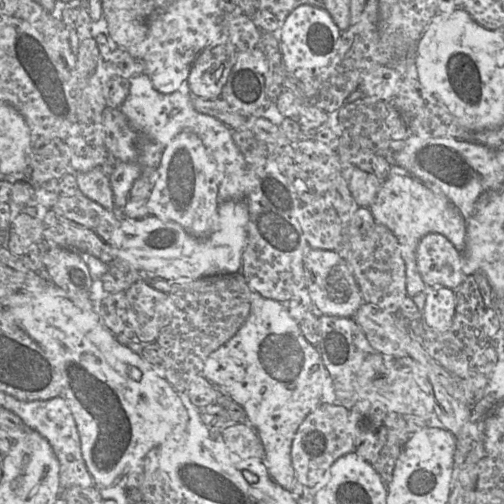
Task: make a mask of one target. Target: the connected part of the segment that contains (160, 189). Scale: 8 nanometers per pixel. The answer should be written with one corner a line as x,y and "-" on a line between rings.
180,132
163,148
147,200
150,214
161,220
177,222
195,237
204,237
215,223
219,204
216,163
195,133

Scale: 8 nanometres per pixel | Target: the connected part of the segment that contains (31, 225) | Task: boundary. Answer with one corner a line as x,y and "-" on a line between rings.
20,214
11,224
6,247
11,253
22,257
29,249
43,241
45,224
37,217

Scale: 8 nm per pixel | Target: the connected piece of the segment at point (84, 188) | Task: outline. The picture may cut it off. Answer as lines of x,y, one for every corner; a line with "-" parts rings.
101,166
95,167
88,172
76,172
75,174
79,189
86,197
109,211
117,210
110,176
102,171

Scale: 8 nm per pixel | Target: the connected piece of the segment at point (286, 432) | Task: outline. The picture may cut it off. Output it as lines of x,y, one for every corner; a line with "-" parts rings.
252,291
248,318
230,340
208,356
202,374
214,386
224,388
232,400
243,407
247,415
246,422
254,428
265,446
263,462
270,477
283,489
291,491
296,481
291,447
297,429
322,401
335,403
336,397
318,348
306,340
299,323
290,316
287,305

